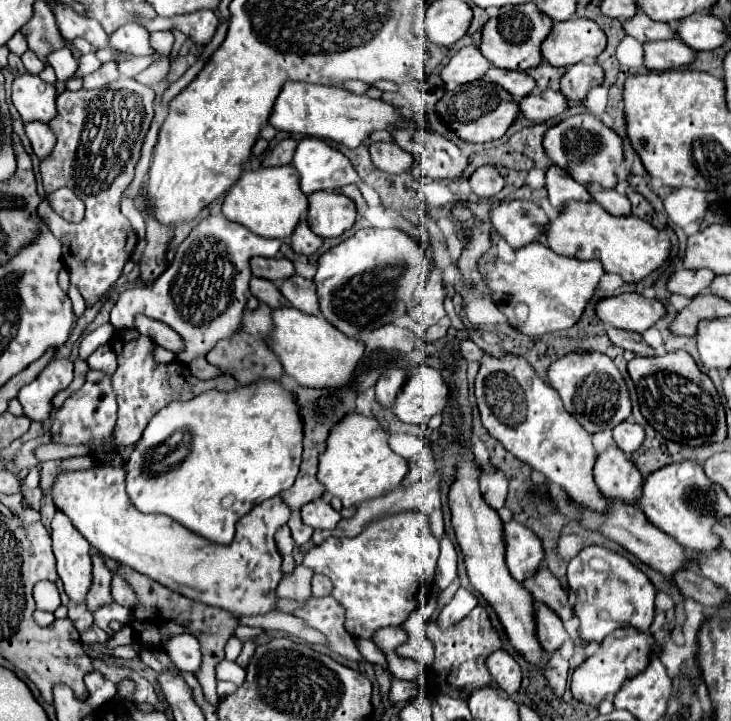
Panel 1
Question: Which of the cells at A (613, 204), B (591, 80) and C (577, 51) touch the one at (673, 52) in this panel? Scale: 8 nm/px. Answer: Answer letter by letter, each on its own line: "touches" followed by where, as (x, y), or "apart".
A: apart
B: apart
C: apart

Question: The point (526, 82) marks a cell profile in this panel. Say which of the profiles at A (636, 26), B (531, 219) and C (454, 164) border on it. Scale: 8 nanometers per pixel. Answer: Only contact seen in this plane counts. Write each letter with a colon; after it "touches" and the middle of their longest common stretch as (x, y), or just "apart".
A: apart
B: apart
C: apart

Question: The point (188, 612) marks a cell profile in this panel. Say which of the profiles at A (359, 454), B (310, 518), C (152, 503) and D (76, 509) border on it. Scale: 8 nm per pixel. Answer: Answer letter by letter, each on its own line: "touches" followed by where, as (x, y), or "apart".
A: apart
B: apart
C: apart
D: touches (177, 592)

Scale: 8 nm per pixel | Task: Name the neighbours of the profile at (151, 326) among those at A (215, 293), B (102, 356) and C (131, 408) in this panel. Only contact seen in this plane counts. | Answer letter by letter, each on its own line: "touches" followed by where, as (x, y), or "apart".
A: touches (165, 324)
B: apart
C: touches (145, 335)

